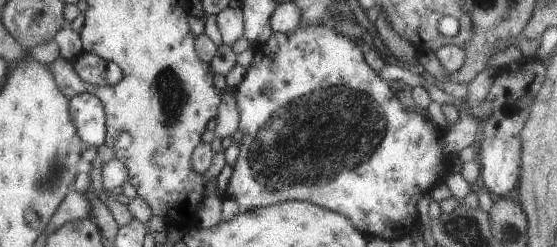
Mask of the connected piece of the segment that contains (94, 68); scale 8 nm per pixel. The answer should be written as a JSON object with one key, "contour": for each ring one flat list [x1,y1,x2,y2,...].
{"contour":[[83,51,71,62,79,80,86,84,114,86,122,80,123,72,110,61,105,61,93,52]]}

